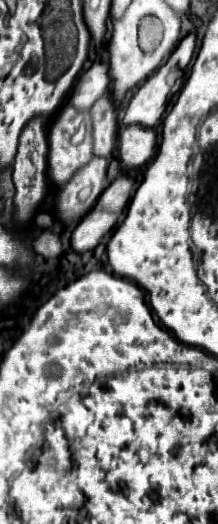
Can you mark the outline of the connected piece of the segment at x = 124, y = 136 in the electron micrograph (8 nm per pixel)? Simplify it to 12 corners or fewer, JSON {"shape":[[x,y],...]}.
{"shape":[[120,130],[120,170],[138,170],[154,156],[154,130]]}

